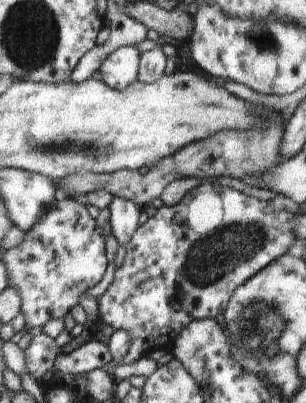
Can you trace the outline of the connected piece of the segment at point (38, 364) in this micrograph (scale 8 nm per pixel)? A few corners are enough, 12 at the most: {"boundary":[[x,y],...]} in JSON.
{"boundary":[[44,332],[24,351],[28,374],[40,382],[60,349]]}

